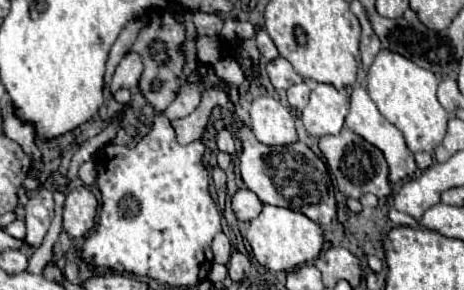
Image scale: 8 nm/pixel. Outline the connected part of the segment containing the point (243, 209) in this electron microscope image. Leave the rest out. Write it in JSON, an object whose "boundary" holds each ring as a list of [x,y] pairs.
{"boundary":[[[241,188],[235,192],[235,196],[231,198],[231,206],[233,206],[237,218],[245,220],[245,222],[257,218],[263,210],[263,202],[259,202],[257,194],[247,188]]]}

